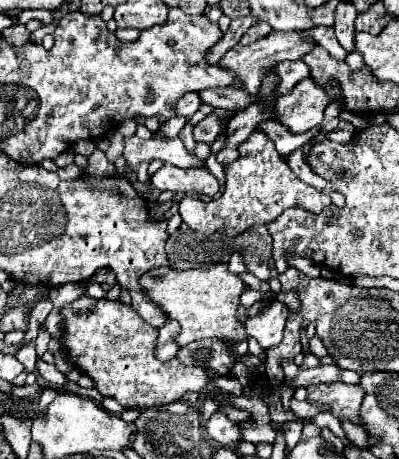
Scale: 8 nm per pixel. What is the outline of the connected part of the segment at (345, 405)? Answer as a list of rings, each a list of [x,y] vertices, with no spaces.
[[[332,382],[332,384],[314,384],[308,386],[308,402],[322,402],[336,418],[348,418],[354,424],[360,424],[360,404],[362,404],[362,388],[360,386],[352,386],[352,384],[344,384],[340,382]]]

